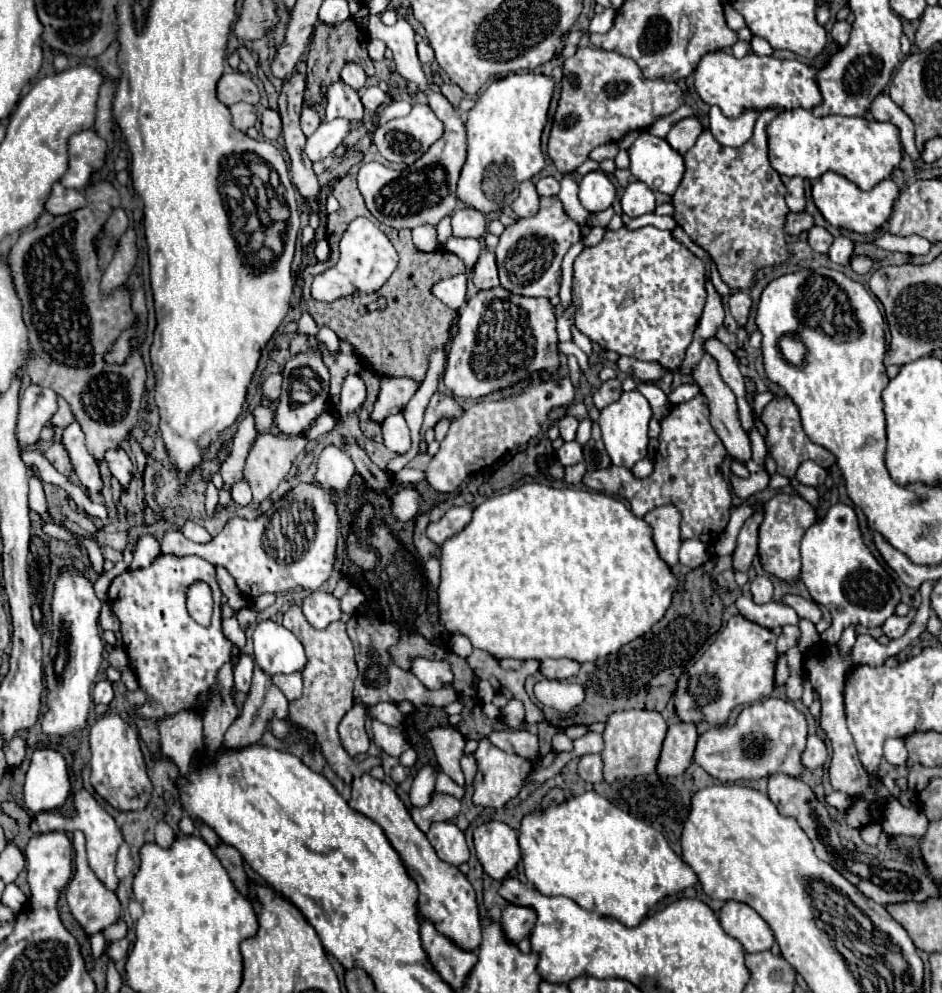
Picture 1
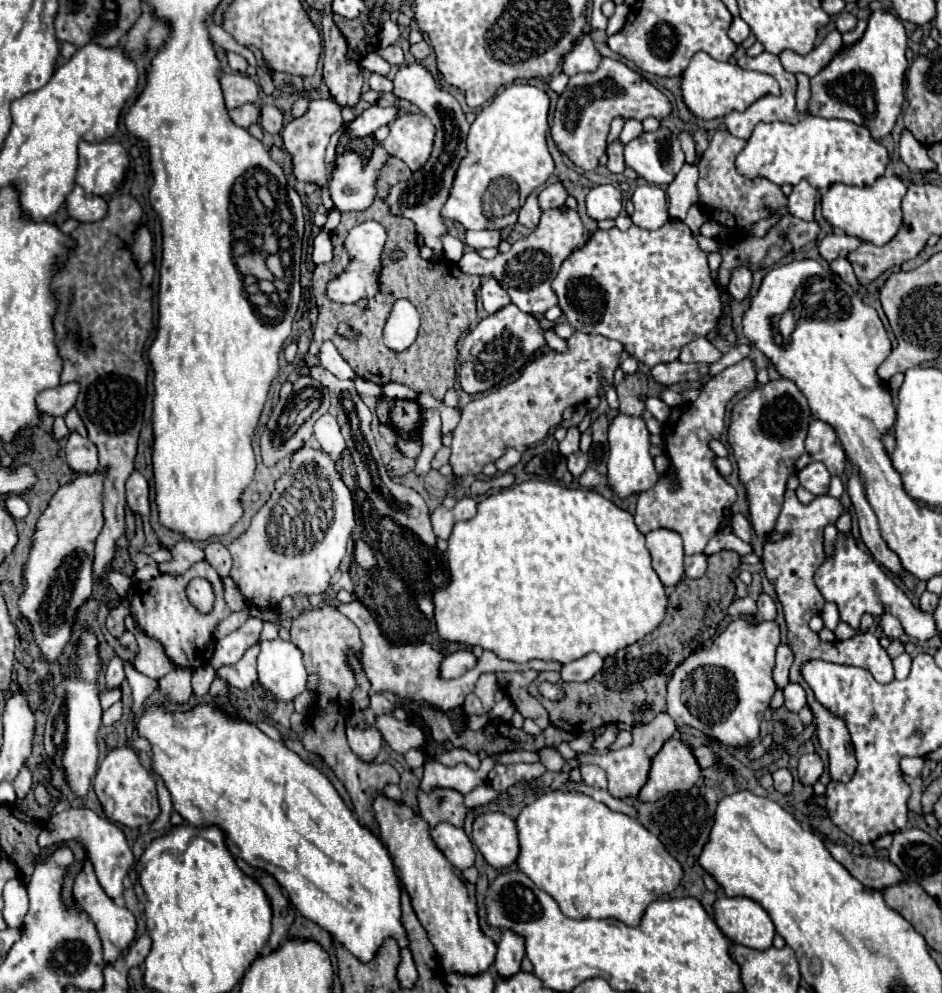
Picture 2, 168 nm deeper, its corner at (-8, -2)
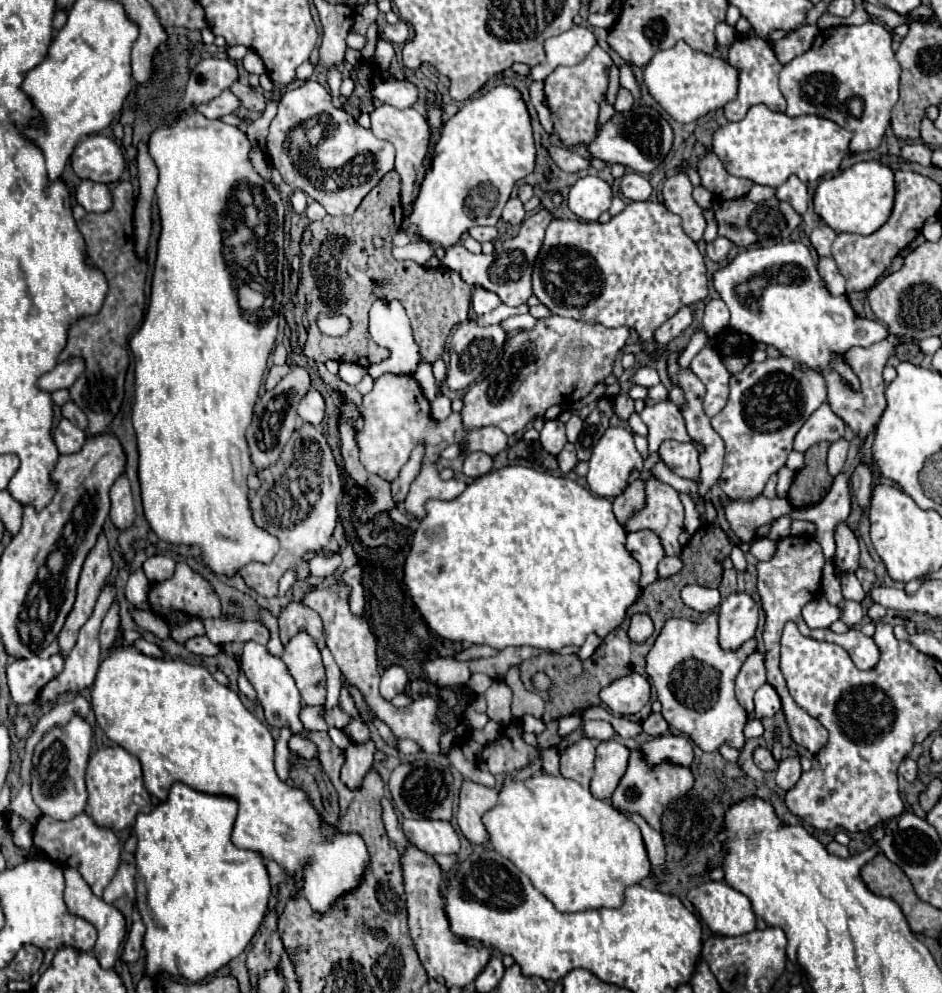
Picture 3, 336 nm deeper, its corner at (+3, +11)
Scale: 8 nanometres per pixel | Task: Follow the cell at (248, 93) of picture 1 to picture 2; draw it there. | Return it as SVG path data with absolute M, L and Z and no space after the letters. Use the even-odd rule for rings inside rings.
M223 74L221 88L229 110L241 104L259 100L259 86L249 76L243 76L243 74Z

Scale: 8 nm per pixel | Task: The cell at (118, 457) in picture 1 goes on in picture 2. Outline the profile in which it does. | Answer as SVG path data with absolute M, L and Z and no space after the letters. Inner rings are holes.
M133 470L127 480L127 504L135 514L149 514L149 484L141 472Z

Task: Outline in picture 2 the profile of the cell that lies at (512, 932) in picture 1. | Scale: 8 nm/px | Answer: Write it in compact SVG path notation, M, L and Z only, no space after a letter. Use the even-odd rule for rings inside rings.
M503 930L501 942L497 946L495 968L499 976L513 976L521 970L521 960L525 956L525 940L517 936L517 932Z

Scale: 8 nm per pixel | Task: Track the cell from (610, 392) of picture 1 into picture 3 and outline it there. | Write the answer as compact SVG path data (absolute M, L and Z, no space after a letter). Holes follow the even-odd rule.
M624 393L614 399L614 405L616 405L616 417L620 421L628 421L628 417L634 413L634 401Z

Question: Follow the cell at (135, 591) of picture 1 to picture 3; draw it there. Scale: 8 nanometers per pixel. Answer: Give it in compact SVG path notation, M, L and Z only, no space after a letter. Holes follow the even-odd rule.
M186 563L176 565L174 577L152 585L150 605L156 615L186 611L190 615L220 617L220 599L216 597L214 589Z

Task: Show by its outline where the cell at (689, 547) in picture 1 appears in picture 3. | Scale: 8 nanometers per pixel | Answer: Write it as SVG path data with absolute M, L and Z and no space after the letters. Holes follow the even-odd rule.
M664 557L664 559L658 563L658 577L660 577L660 579L668 579L670 575L678 573L680 569L682 569L680 557Z

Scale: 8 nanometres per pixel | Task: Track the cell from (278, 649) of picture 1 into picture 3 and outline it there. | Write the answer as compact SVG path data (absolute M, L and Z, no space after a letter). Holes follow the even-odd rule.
M248 641L244 645L244 653L242 653L242 669L244 669L246 677L248 677L248 681L254 685L256 693L258 693L258 701L260 701L260 705L264 709L266 723L272 725L272 727L278 727L278 729L290 727L292 735L304 733L304 725L300 721L300 711L302 711L304 703L302 703L300 691L298 691L292 675L288 673L284 661L280 657L270 655L264 645Z

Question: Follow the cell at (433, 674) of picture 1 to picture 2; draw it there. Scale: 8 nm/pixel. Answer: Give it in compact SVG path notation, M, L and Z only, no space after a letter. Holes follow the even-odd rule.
M457 650L457 652L453 652L453 654L443 658L441 668L439 668L439 676L443 680L459 678L465 672L469 672L475 664L477 664L477 658L469 650Z

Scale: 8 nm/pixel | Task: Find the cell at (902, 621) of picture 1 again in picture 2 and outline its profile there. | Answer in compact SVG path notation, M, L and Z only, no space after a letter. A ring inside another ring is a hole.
M891 614L881 616L881 628L883 628L883 632L885 632L885 636L889 640L897 640L897 638L901 638L905 634L901 622L895 616L891 616Z

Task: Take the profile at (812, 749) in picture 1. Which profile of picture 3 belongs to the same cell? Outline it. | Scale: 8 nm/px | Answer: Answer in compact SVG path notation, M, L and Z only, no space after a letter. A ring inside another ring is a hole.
M790 757L784 759L778 769L776 769L776 785L784 791L790 791L794 787L794 783L800 779L800 759L798 757Z

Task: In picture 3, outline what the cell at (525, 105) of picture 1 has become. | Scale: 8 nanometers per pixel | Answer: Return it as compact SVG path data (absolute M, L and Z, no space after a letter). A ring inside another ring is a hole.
M506 85L494 87L486 95L468 101L454 117L446 121L446 125L442 127L440 141L434 147L432 167L426 171L426 177L420 185L418 199L412 203L410 213L404 215L402 231L406 231L410 225L416 225L418 227L416 237L420 241L448 249L460 243L462 233L466 233L470 227L498 223L502 207L510 199L514 183L532 173L536 159L530 115L520 97L522 97L520 91L514 87Z

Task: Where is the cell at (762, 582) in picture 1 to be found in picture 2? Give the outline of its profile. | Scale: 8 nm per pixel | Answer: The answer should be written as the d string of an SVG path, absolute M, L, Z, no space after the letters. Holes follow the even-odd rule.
M761 592L761 596L759 596L759 600L757 600L757 614L755 614L755 622L763 622L763 620L775 620L775 616L777 616L777 606L775 606L775 600L769 596L769 594L765 594L765 592Z

